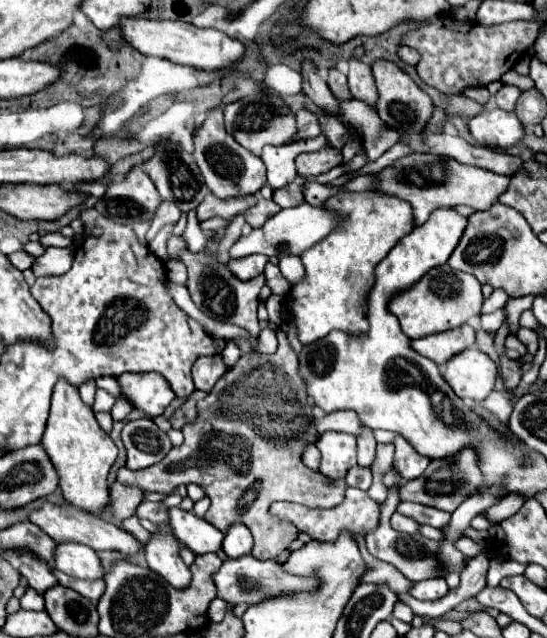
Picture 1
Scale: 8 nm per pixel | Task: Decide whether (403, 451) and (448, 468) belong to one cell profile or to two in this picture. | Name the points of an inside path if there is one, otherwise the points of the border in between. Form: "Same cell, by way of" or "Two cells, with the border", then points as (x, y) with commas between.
Two cells, with the border (403, 481), (413, 480), (417, 479), (417, 477), (420, 477), (425, 472), (425, 469), (427, 469), (427, 467), (429, 466), (430, 459)

